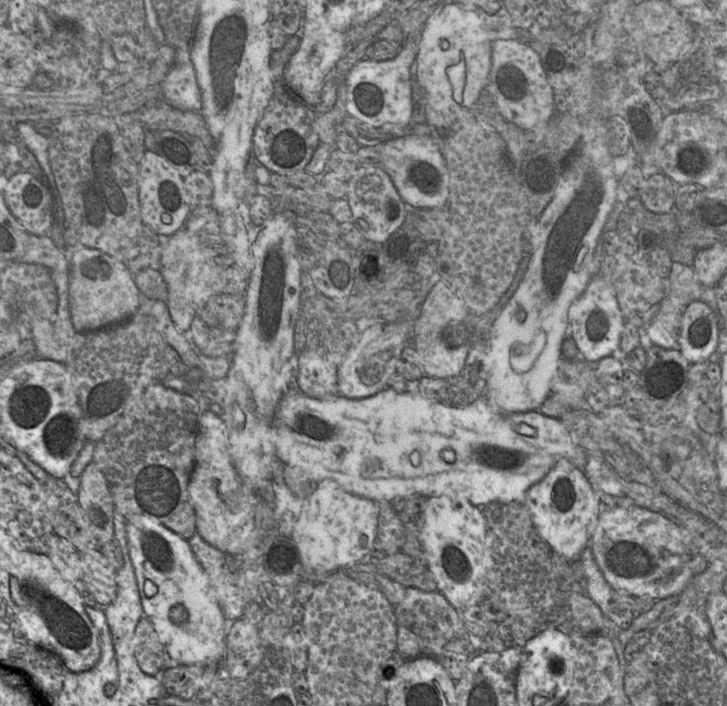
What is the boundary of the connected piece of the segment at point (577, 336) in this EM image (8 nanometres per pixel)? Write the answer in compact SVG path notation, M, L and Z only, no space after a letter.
M602 274L594 276L581 296L572 303L568 312L568 320L579 356L583 360L588 363L597 363L618 352L625 319L615 288Z

